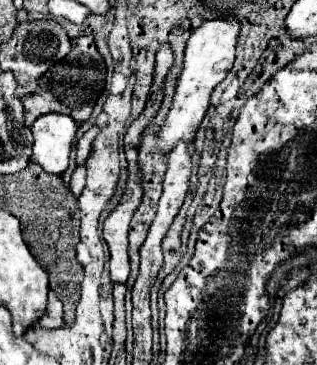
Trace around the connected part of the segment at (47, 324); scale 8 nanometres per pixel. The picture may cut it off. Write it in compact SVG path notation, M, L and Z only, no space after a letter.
M54 292L48 294L48 310L42 316L42 320L40 320L40 326L46 328L46 330L54 330L54 328L64 326L64 320L62 320L62 302L58 300L58 296Z

